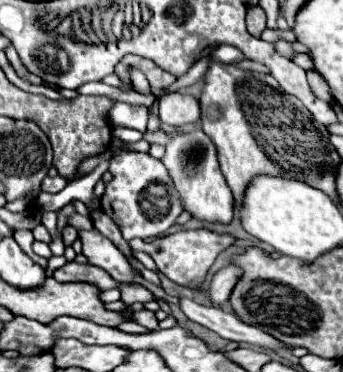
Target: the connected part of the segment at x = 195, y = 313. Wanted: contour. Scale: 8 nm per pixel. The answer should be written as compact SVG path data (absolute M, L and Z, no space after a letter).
M181 299L181 309L191 321L197 321L199 325L219 333L223 339L247 341L247 343L259 345L259 347L269 349L269 351L289 349L279 339L271 337L269 333L263 333L255 325L247 325L247 323L239 321L233 313L223 311L219 307L207 307L207 305L199 305L199 303L191 301L191 299Z

